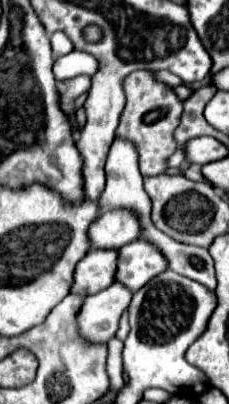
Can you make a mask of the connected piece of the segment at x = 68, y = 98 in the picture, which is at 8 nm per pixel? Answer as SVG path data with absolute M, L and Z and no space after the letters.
M76 76L76 78L70 78L70 80L62 80L58 84L58 90L60 90L60 108L70 118L72 130L78 128L78 124L74 120L74 100L82 92L86 92L88 88L90 88L90 76Z

